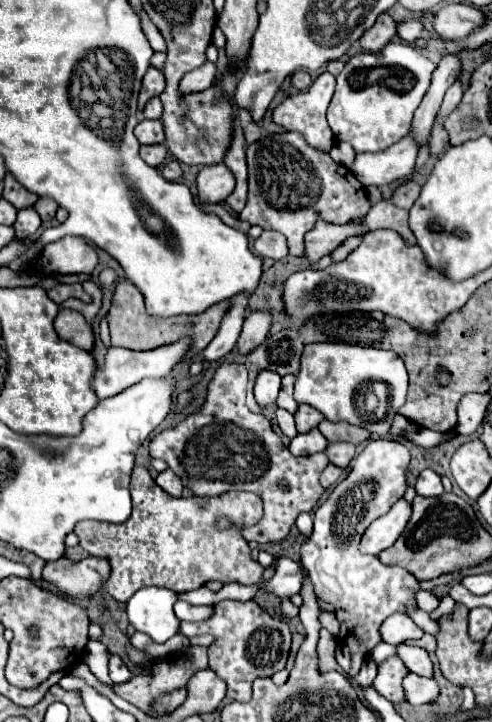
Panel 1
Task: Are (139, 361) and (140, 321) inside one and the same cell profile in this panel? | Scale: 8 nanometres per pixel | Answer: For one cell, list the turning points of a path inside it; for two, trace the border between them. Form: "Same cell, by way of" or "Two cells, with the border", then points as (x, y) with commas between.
Two cells, with the border (111, 347), (128, 348), (134, 351), (149, 351), (156, 350), (161, 346), (174, 344), (183, 338), (189, 338), (191, 345), (186, 358)

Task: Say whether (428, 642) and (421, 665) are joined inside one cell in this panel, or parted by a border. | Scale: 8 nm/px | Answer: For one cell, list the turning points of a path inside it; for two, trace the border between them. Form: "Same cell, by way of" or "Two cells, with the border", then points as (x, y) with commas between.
Two cells, with the border (405, 643), (408, 645), (418, 646), (419, 648), (424, 648), (429, 654)

